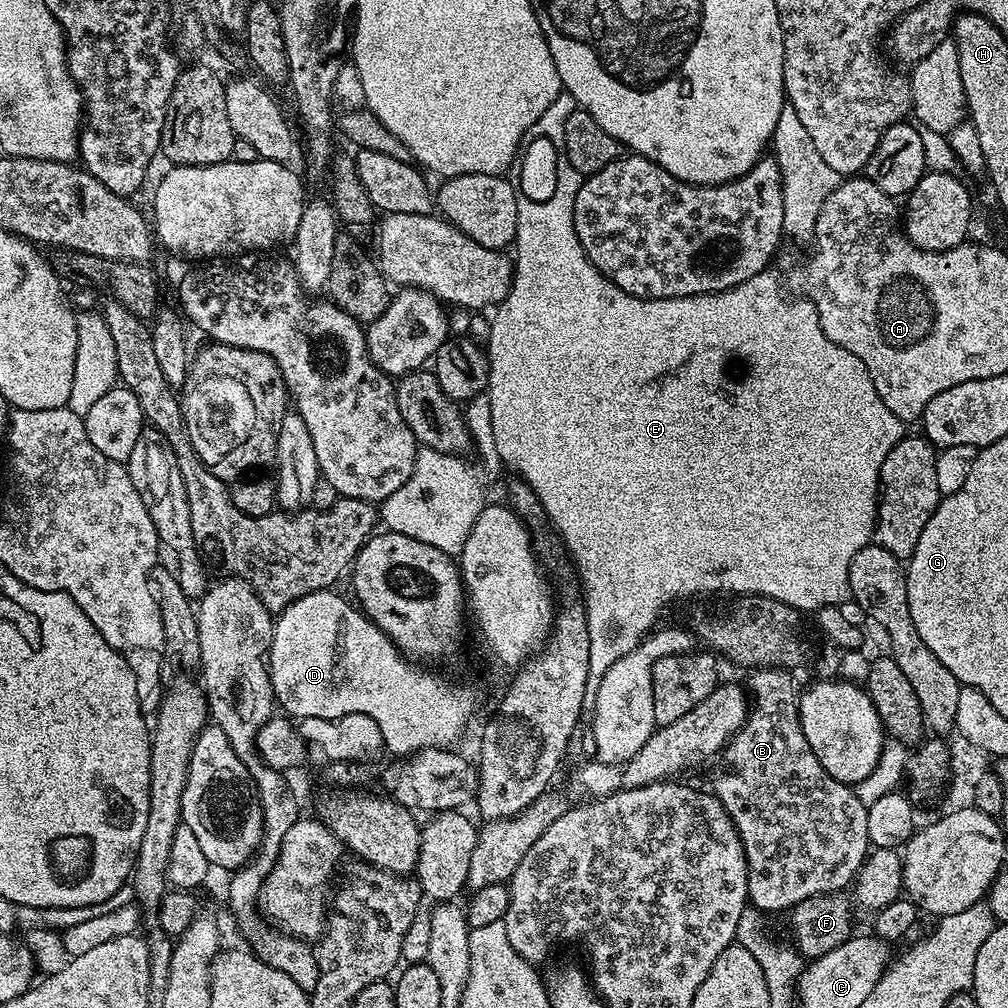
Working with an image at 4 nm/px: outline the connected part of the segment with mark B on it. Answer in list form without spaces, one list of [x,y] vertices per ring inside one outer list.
[[[758,668],[747,673],[747,691],[750,693],[750,707],[748,717],[744,720],[744,725],[736,732],[736,735],[724,745],[722,757],[728,763],[728,772],[724,772],[716,781],[710,785],[711,791],[717,800],[726,810],[726,814],[734,822],[734,826],[740,835],[740,841],[744,847],[744,858],[748,863],[748,899],[753,909],[761,913],[780,912],[791,910],[798,902],[802,902],[811,896],[825,896],[831,892],[844,892],[845,889],[855,881],[864,861],[867,860],[870,851],[868,843],[868,831],[866,830],[866,818],[868,817],[868,805],[863,804],[849,785],[840,784],[814,758],[814,750],[810,750],[810,742],[806,742],[806,734],[802,734],[800,725],[800,692],[796,684],[792,681],[791,671],[784,668]]]

